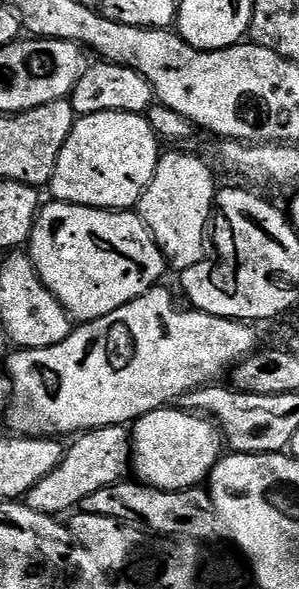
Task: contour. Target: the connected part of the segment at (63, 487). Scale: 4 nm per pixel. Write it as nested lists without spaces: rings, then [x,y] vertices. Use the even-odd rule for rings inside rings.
[[[127,427],[95,428],[93,432],[83,433],[77,440],[80,441],[73,448],[69,447],[65,451],[61,464],[27,492],[26,503],[35,512],[59,517],[60,512],[68,512],[79,504],[81,507],[92,494],[111,484],[119,484],[129,475],[132,437]]]

